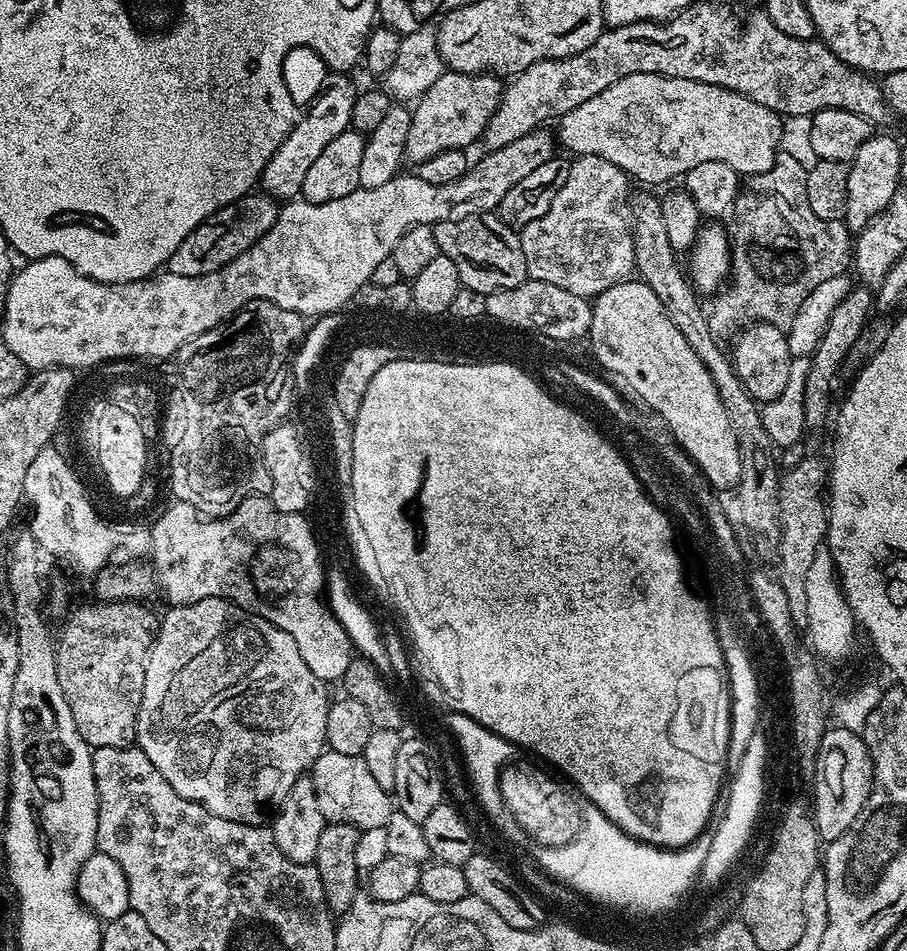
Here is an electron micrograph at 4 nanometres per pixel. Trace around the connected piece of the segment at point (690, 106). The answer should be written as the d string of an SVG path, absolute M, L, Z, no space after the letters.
M651 72L630 74L614 82L614 86L606 86L602 94L594 94L590 102L582 102L582 106L559 117L558 140L576 156L601 156L614 162L633 181L641 180L641 185L652 186L648 184L664 184L675 176L683 177L700 162L726 162L745 177L770 170L782 148L780 123L777 113L727 87Z

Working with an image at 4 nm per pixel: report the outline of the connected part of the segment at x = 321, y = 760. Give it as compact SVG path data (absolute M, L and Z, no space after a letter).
M325 750L313 762L310 775L325 821L333 824L352 824L363 830L385 827L391 818L394 811L393 797L389 789L380 786L374 774L370 774L363 758Z

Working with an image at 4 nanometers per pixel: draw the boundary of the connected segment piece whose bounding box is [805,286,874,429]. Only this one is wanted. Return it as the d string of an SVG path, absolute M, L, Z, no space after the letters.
M853 286L848 291L846 298L838 302L834 314L830 314L830 322L826 326L826 334L822 334L822 342L813 350L810 357L812 365L810 374L806 376L806 420L805 425L809 429L820 427L828 414L828 398L830 396L830 384L836 376L836 370L848 357L848 351L854 344L854 338L862 332L865 324L870 319L870 313L874 308L874 292L868 286Z

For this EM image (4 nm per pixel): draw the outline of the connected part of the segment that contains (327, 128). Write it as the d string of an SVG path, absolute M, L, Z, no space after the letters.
M344 74L337 75L336 81L329 83L320 92L319 96L307 105L308 113L301 115L295 126L286 134L286 138L274 150L274 154L266 162L264 172L258 181L259 187L267 195L280 202L287 202L300 196L302 181L306 179L306 174L310 170L310 165L318 159L318 154L338 138L338 134L349 131L352 123L352 111L354 102L358 95L358 88L348 81L349 77Z

